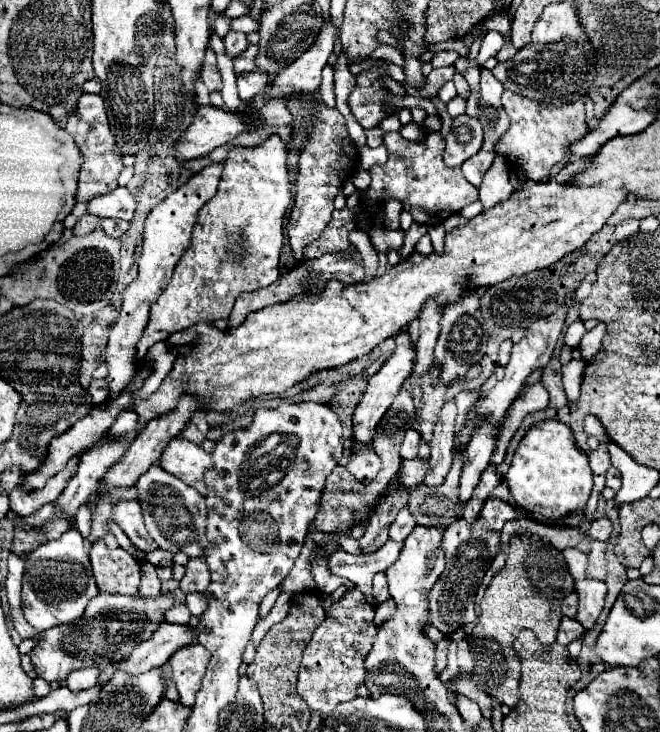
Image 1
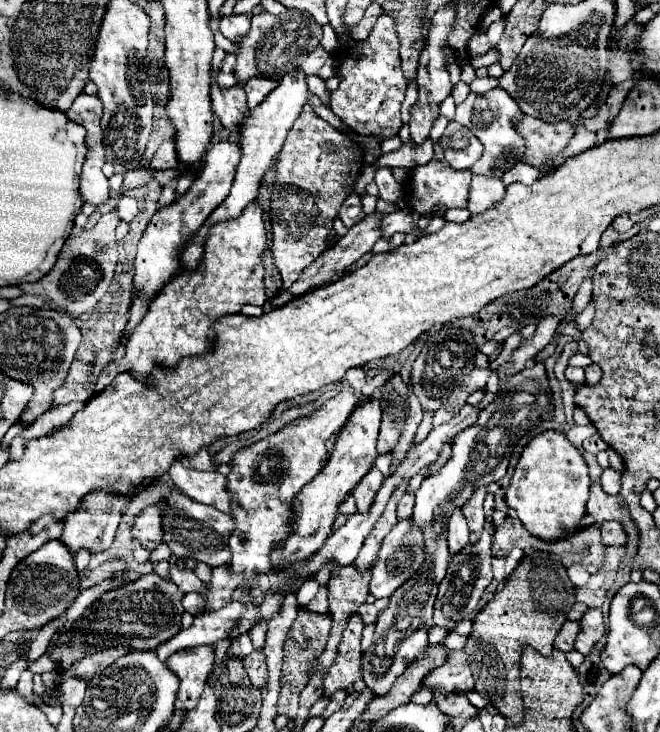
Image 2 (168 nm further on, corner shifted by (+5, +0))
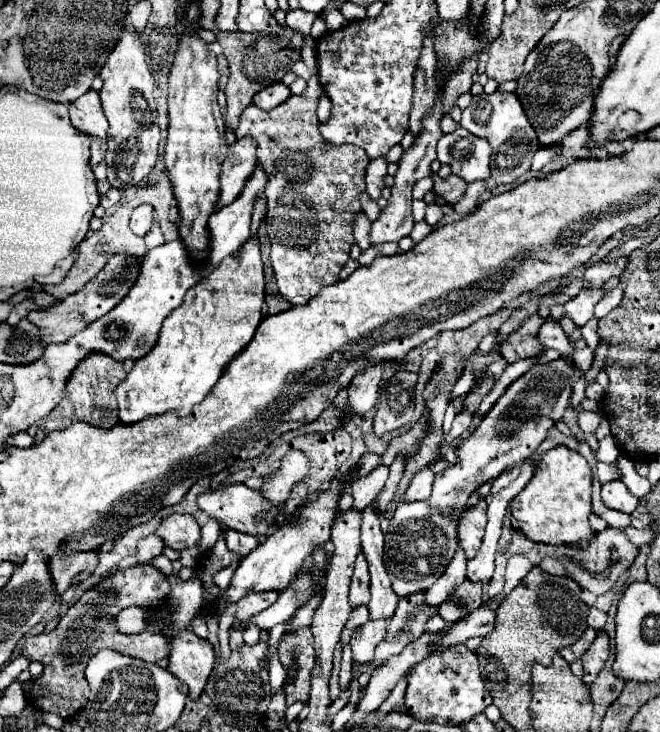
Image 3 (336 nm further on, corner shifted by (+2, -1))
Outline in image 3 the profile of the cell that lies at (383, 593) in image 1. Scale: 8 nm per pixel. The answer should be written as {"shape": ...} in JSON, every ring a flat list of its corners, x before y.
{"shape":[[385,619,369,621,363,627,355,629,355,633,351,637,353,663,369,665,375,657,375,645,385,637,385,633,387,633,387,621]]}

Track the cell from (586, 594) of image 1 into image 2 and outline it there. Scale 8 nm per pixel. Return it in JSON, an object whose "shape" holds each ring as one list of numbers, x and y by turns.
{"shape":[[588,608,586,614,580,620,580,628,582,630,578,632,578,638,576,638,576,650,580,654,588,656,590,650,592,650,592,646,596,642,600,642,600,638,606,632,604,620,602,620,602,612,598,608]]}

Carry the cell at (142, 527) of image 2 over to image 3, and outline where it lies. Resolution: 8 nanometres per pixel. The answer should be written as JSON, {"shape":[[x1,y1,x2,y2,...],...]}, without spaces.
{"shape":[[169,515,157,529,157,535,173,549,197,547,201,541,201,527,191,515]]}

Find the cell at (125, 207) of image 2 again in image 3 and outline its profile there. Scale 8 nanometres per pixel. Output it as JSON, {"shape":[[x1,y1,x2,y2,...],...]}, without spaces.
{"shape":[[141,205,133,211,131,215,131,231,139,237,143,237,145,233,149,233,153,225,153,207,151,205]]}

